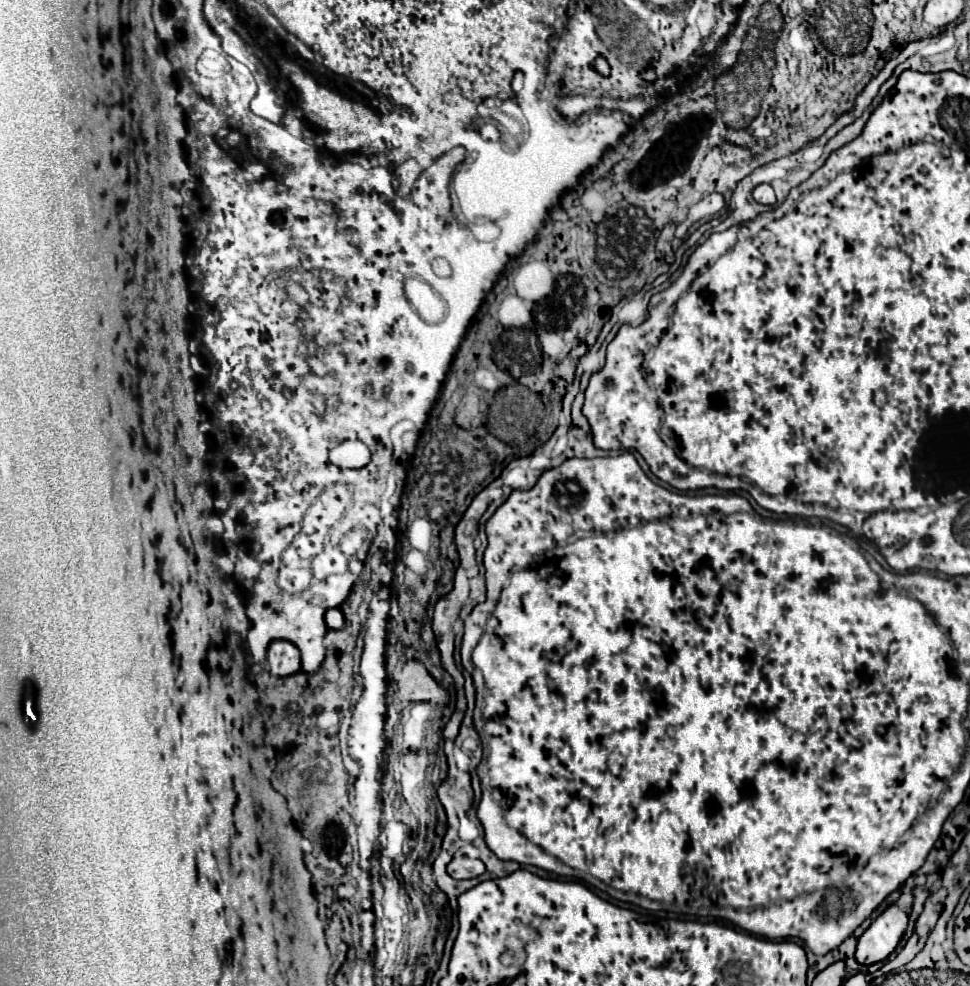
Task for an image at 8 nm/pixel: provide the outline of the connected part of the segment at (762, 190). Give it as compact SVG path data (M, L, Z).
M759 184L759 186L753 190L753 198L755 198L759 204L775 206L775 192L773 192L771 186L767 186L767 184Z

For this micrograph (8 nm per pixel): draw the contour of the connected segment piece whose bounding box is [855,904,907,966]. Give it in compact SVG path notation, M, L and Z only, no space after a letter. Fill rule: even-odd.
M889 906L873 924L863 932L857 942L855 960L863 966L887 960L887 956L897 948L901 934L907 928L907 914L895 906Z

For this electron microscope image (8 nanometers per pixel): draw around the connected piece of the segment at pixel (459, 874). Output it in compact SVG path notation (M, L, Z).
M461 850L455 852L453 860L447 866L447 872L455 880L465 880L465 878L477 878L479 874L485 872L485 866L481 860L473 860L469 856L462 854Z

